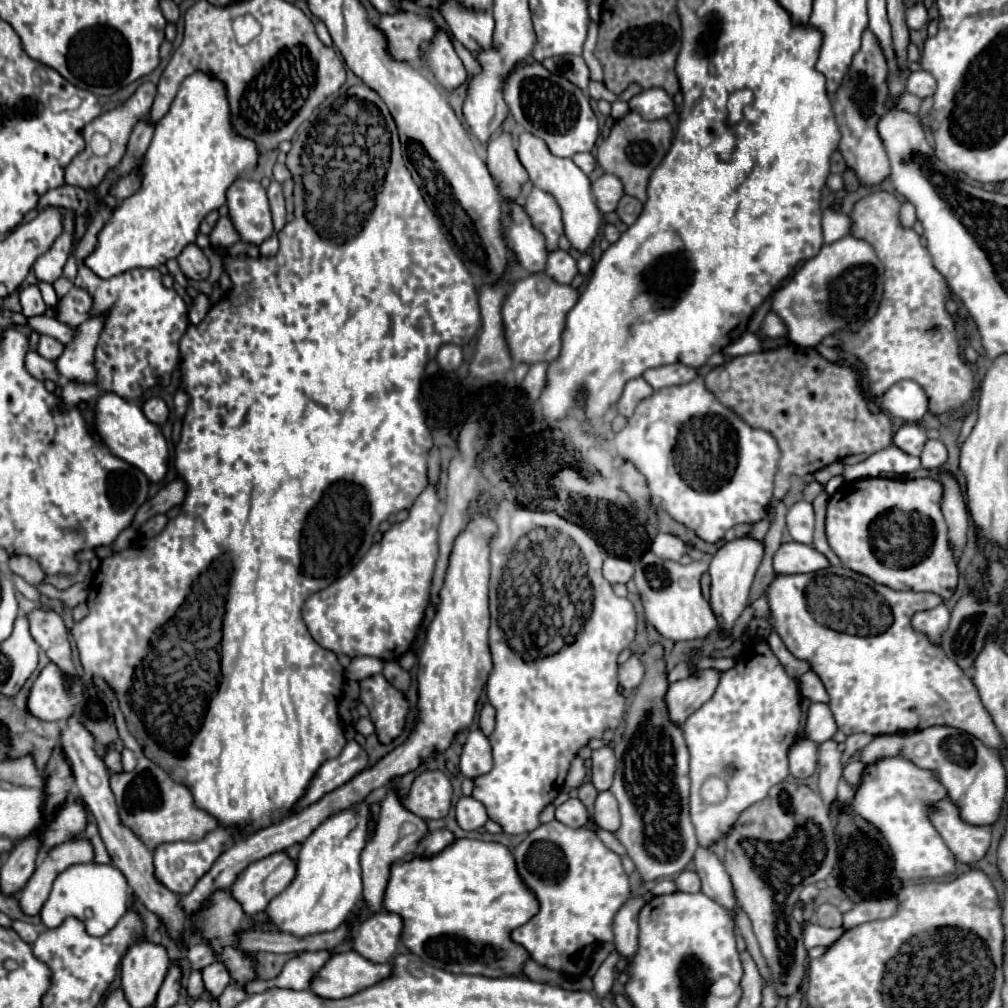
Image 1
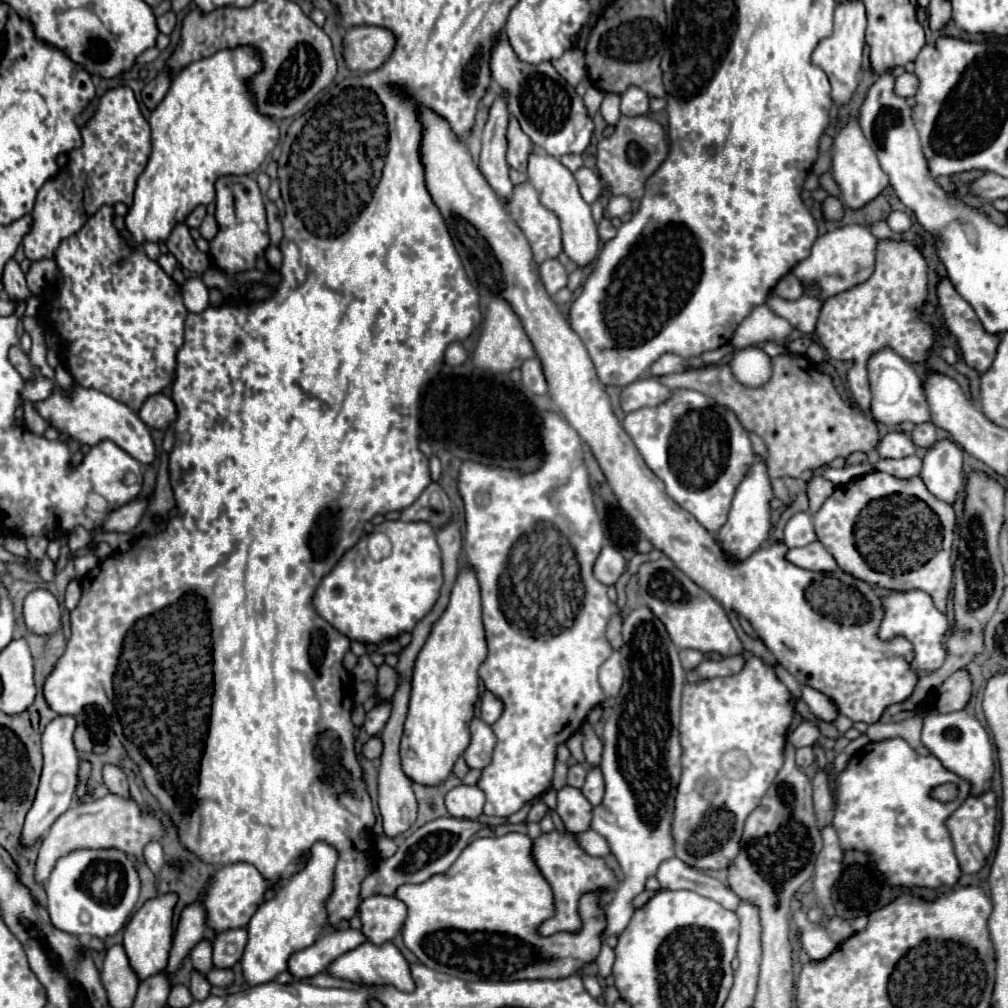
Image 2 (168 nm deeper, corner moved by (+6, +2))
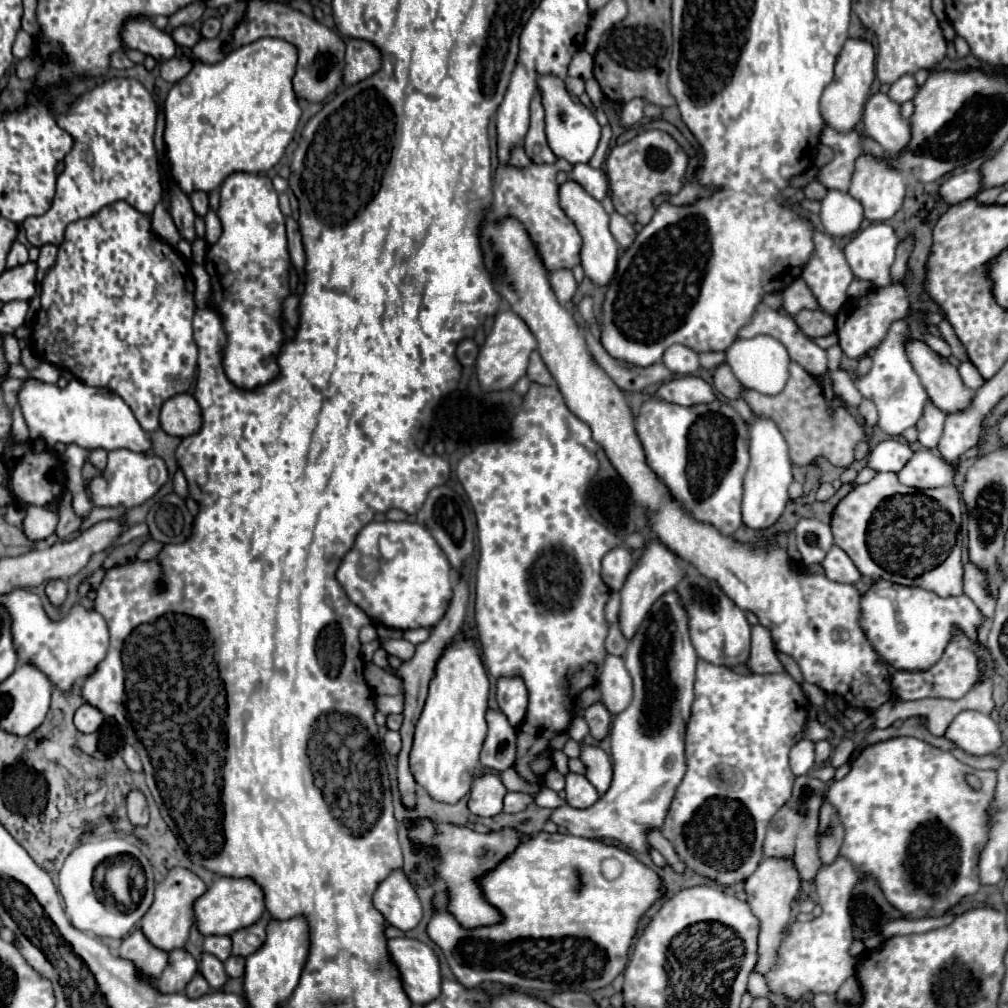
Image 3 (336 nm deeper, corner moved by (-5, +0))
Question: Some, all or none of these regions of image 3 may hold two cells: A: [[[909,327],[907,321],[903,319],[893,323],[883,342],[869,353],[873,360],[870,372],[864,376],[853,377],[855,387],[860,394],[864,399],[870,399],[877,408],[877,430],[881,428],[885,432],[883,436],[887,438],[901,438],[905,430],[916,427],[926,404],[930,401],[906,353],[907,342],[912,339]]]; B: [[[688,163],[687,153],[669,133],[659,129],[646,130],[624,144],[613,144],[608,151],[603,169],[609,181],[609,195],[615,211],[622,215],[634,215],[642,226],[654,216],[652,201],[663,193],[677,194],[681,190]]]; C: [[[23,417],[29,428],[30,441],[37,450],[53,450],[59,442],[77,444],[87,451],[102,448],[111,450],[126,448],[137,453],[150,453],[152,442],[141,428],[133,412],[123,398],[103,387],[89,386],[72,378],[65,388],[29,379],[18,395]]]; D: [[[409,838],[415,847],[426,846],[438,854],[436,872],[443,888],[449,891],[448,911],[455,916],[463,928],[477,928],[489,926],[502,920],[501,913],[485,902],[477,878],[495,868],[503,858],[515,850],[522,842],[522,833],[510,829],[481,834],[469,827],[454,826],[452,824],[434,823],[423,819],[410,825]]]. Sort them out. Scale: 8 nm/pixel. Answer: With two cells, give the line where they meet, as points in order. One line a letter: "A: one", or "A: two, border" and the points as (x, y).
A: one
B: one
C: one
D: one

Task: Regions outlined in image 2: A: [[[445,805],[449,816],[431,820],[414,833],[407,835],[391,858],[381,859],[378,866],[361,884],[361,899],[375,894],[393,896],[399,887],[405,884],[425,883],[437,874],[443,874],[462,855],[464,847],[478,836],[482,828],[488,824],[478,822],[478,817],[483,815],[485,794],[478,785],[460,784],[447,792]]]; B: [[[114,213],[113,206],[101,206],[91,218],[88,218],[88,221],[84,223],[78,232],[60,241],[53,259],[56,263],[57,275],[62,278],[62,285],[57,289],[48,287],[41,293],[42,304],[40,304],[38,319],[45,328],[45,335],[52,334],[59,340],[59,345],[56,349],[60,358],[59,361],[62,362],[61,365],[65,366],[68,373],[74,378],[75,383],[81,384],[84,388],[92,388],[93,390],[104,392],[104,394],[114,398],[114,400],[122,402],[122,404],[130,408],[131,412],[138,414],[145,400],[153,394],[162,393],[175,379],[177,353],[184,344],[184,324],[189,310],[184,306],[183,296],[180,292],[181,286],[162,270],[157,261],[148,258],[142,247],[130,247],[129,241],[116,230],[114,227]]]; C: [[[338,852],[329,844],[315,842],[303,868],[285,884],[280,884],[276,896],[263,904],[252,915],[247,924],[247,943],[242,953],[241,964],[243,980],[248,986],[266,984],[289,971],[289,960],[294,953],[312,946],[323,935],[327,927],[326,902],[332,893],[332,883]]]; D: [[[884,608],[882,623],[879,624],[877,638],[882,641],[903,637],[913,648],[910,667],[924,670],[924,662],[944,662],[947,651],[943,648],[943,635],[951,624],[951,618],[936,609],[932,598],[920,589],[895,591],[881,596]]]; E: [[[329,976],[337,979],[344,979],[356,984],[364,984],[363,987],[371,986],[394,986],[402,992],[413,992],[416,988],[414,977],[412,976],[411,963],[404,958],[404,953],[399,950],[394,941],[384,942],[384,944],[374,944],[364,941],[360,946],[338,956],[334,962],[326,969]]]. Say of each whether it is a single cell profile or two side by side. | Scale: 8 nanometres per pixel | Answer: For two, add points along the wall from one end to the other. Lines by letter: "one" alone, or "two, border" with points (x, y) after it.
A: two, border (449, 815), (463, 818), (476, 819)
B: one
C: one
D: one
E: one

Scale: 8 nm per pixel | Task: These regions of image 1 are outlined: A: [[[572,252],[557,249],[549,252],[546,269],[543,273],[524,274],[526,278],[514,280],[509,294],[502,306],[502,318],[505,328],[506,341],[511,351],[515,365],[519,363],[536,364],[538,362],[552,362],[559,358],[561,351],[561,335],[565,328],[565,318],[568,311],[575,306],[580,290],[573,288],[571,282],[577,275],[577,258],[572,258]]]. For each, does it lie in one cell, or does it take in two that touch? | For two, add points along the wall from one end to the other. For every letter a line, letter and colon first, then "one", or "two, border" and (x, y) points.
A: two, border (543, 272), (560, 283), (570, 284)

